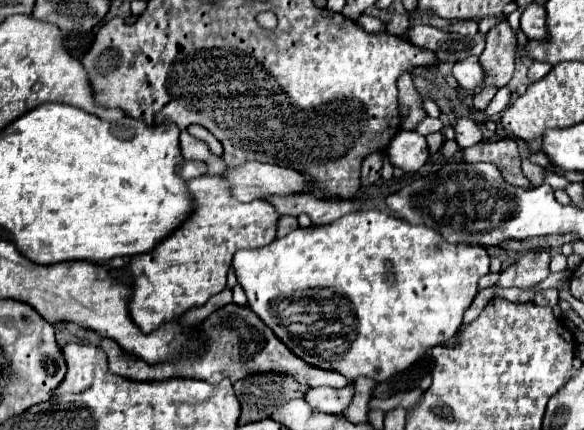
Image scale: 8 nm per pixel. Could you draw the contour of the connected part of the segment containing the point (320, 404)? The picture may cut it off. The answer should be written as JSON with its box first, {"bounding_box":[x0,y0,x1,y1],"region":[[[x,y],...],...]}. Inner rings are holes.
{"bounding_box":[304,386,354,414],"region":[[[346,386],[346,388],[310,388],[304,396],[304,400],[314,408],[314,410],[322,410],[328,414],[342,414],[344,408],[348,406],[350,398],[354,394],[354,386]]]}

